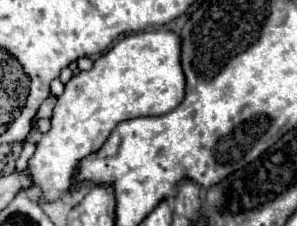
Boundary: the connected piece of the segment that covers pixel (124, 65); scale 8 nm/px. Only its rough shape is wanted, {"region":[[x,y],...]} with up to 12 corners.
{"region":[[137,32],[65,84],[29,158],[45,202],[119,122],[185,98],[181,40]]}

